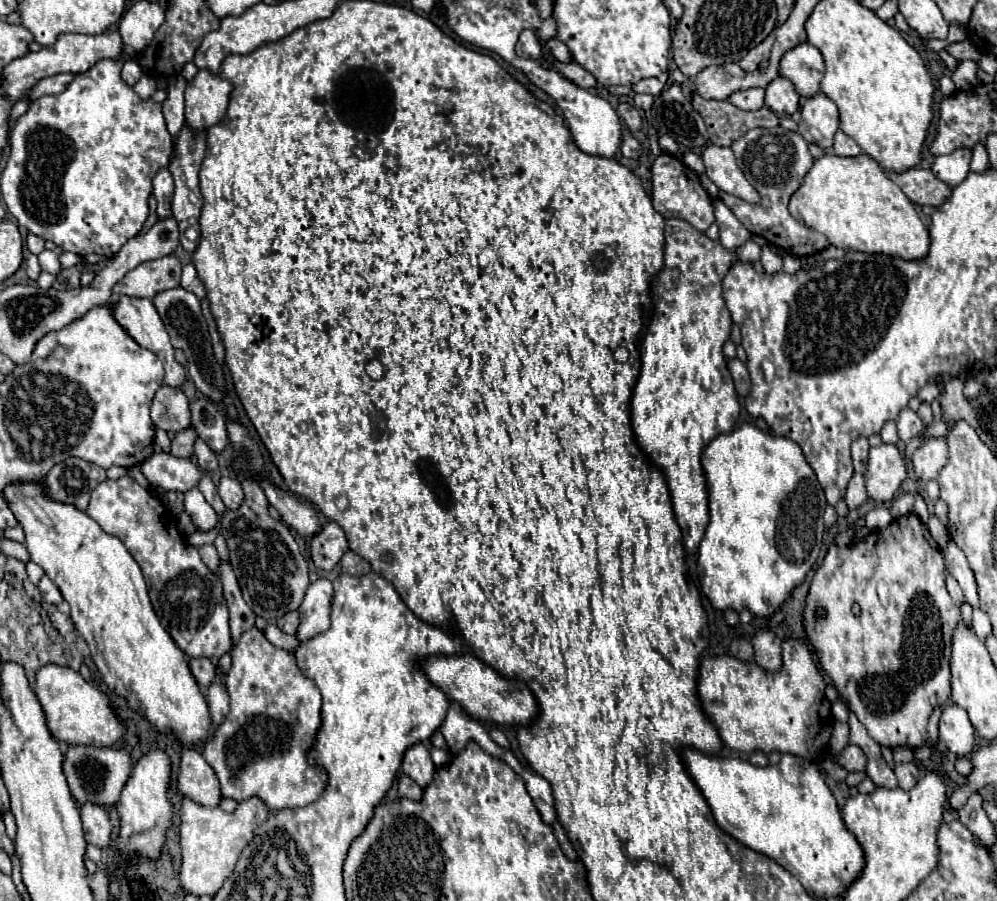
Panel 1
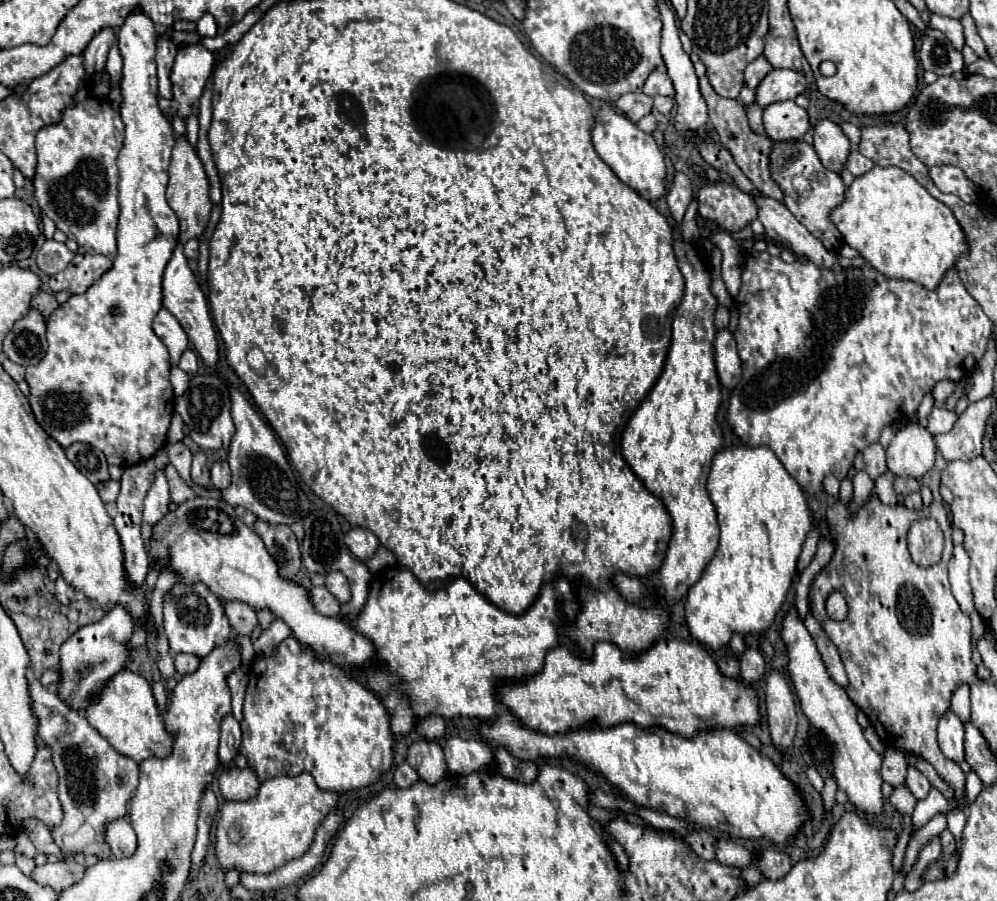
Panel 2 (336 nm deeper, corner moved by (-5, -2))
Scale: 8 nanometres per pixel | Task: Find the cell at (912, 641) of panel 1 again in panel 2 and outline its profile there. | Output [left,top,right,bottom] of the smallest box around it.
[809,496,977,798]

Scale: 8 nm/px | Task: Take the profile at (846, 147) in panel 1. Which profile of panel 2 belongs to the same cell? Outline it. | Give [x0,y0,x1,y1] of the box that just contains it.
[847,148,875,176]

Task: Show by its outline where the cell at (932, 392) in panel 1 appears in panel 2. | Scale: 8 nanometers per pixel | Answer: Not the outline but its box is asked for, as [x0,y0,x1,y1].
[933,380,955,404]

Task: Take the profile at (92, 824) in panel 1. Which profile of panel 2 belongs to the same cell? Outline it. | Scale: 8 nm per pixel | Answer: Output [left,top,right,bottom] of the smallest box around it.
[105,818,137,858]

